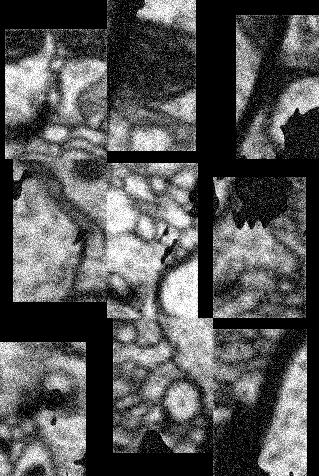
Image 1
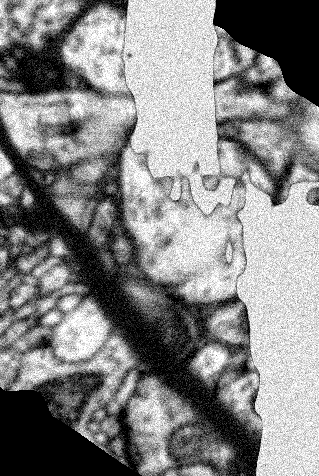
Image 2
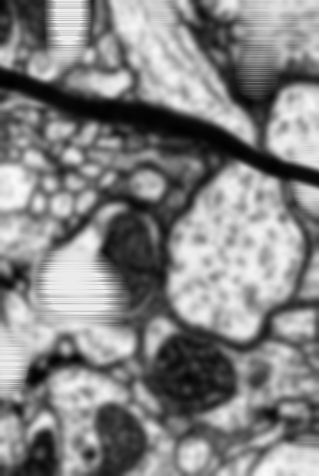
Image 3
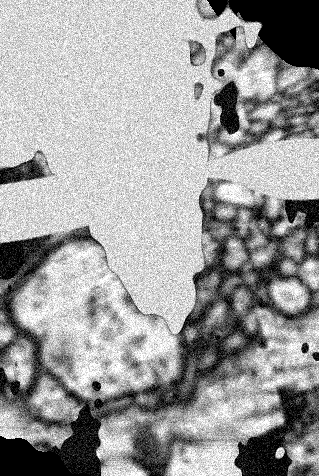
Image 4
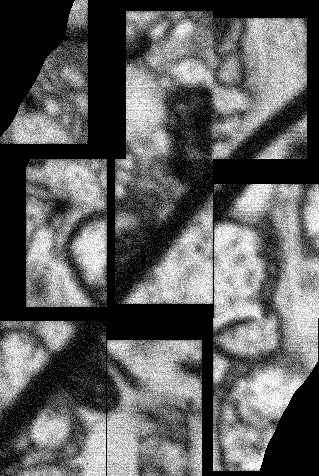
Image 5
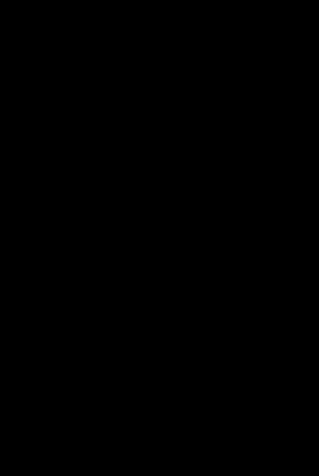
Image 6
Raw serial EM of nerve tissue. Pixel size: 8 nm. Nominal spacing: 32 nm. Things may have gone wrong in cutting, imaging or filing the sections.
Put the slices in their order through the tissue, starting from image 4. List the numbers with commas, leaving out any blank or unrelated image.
4, 1, 3, 2, 5

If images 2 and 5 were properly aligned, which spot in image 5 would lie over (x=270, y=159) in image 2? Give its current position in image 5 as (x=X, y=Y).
(x=235, y=337)

